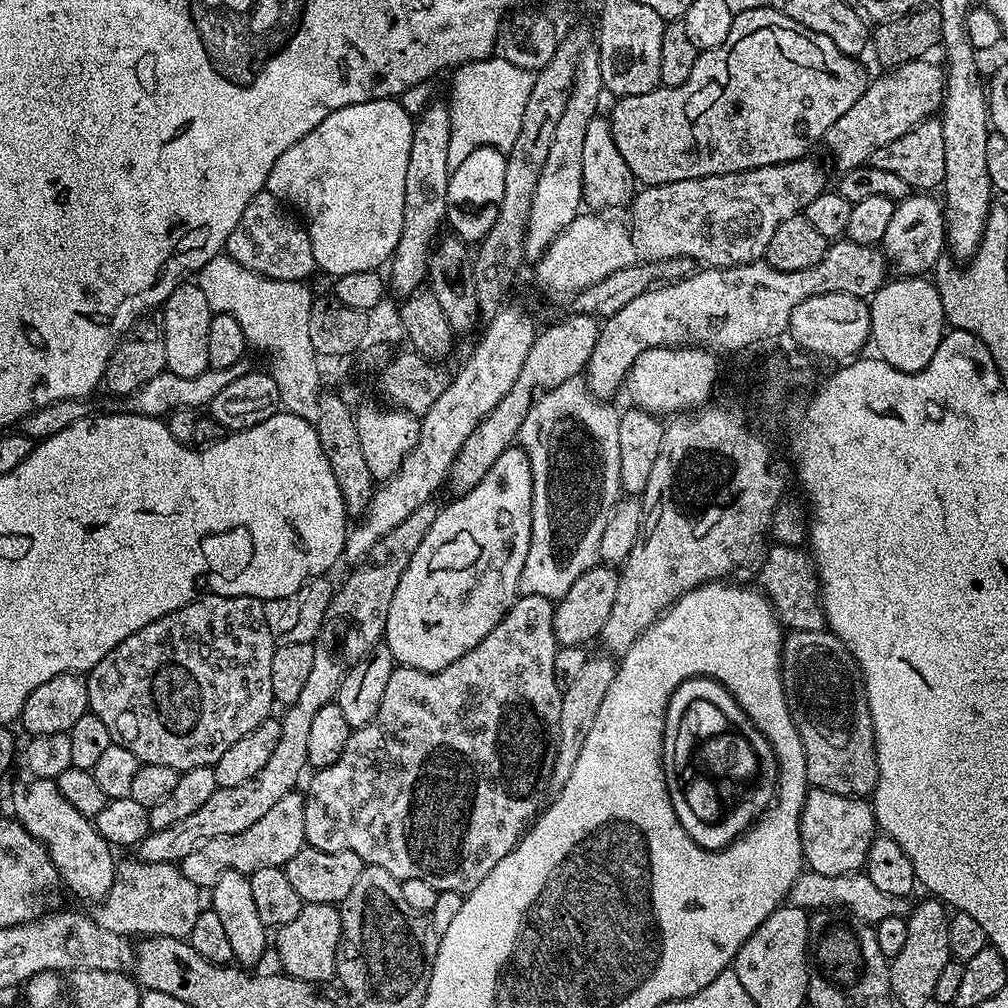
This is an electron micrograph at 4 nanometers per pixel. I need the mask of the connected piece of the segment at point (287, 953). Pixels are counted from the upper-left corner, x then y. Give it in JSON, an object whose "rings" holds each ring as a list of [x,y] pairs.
{"rings":[[[304,903],[294,922],[286,922],[286,926],[275,929],[274,952],[276,948],[276,956],[280,959],[279,971],[306,982],[329,983],[336,976],[336,962],[340,959],[343,938],[342,918],[337,905]]]}

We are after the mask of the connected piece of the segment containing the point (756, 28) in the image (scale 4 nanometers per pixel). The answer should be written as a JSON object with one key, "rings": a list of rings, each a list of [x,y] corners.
{"rings":[[[767,6],[746,10],[733,15],[730,34],[726,34],[726,42],[722,42],[720,48],[706,48],[697,55],[694,62],[694,70],[682,86],[655,88],[650,94],[634,94],[633,96],[622,96],[615,101],[612,108],[612,136],[611,143],[616,145],[616,152],[626,158],[626,166],[630,166],[633,177],[641,185],[655,186],[658,184],[669,184],[670,182],[682,182],[690,178],[706,178],[707,176],[721,176],[731,172],[745,172],[751,168],[761,168],[771,164],[785,164],[791,160],[803,160],[809,155],[808,152],[815,144],[819,145],[824,139],[826,130],[862,98],[862,94],[868,88],[870,76],[864,73],[861,61],[855,56],[842,54],[826,34],[811,32],[806,26],[794,22],[794,18],[786,18],[786,14],[778,14],[778,10]]]}

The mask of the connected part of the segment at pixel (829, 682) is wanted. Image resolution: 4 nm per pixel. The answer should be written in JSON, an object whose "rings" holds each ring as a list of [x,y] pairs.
{"rings":[[[827,630],[789,631],[780,645],[784,697],[802,738],[802,750],[806,750],[806,772],[811,787],[830,790],[834,794],[871,797],[880,775],[876,757],[876,735],[868,699],[864,693],[864,678],[856,660],[846,646],[832,632]]]}

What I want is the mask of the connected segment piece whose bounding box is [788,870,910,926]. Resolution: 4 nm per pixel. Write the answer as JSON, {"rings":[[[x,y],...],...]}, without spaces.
{"rings":[[[811,870],[801,871],[800,876],[794,882],[794,886],[788,891],[788,900],[791,907],[805,910],[847,910],[867,924],[875,926],[882,922],[882,918],[894,918],[895,916],[907,917],[910,912],[909,897],[885,894],[878,890],[874,882],[863,872],[851,872],[850,874],[818,874]]]}

